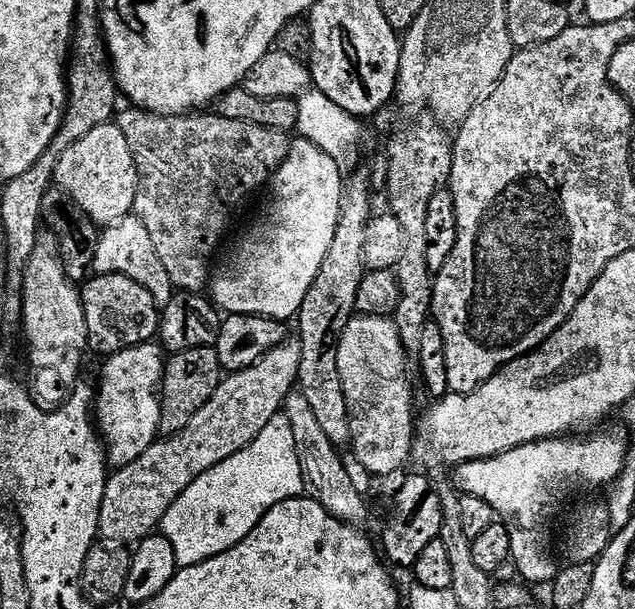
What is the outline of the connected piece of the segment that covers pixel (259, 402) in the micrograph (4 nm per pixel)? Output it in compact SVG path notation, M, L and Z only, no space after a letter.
M286 362L275 370L264 371L262 375L258 375L258 372L254 368L237 371L233 375L234 388L226 388L222 394L211 393L207 402L200 407L182 430L171 433L168 436L171 438L163 437L155 441L138 458L127 461L124 465L127 466L123 470L115 469L109 475L98 521L103 543L106 541L110 546L118 546L121 542L138 544L143 538L153 535L161 527L168 508L176 504L176 500L184 492L184 488L192 484L192 480L204 476L208 468L216 468L216 464L228 460L228 456L240 452L248 444L252 444L256 436L264 432L264 424L268 424L268 420L272 420L275 414L283 409L284 399L291 389L290 382L298 378L298 366L294 362Z

